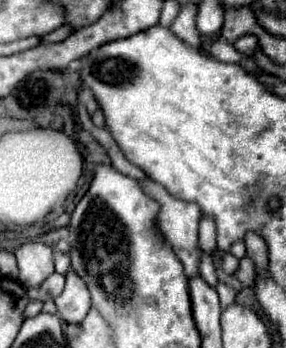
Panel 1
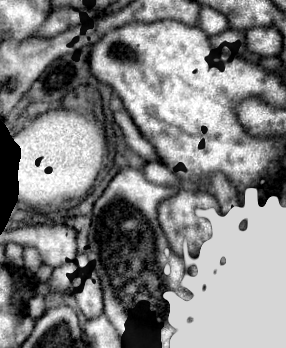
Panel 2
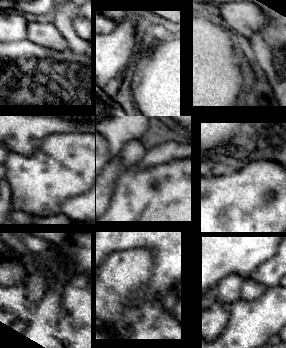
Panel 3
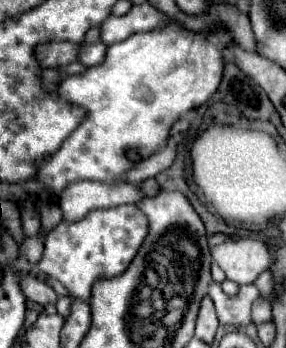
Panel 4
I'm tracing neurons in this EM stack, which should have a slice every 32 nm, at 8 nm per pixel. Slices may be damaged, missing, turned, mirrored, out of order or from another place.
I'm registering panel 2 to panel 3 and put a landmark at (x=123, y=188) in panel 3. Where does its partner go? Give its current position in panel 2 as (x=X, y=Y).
(x=192, y=165)

